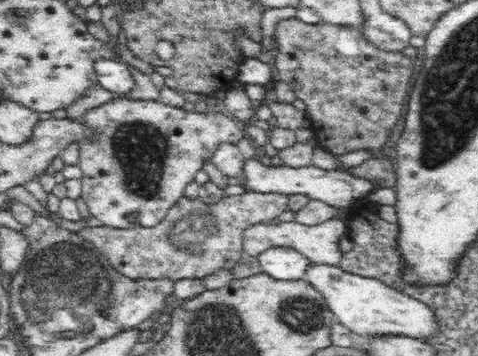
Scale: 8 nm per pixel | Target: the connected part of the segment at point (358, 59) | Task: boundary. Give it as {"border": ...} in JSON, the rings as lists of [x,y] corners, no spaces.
{"border":[[[298,18],[282,19],[275,24],[276,59],[272,61],[272,67],[280,73],[278,77],[294,77],[294,81],[288,81],[296,90],[296,95],[306,105],[309,115],[310,129],[314,131],[314,137],[320,147],[336,155],[352,153],[360,149],[376,151],[388,140],[388,135],[394,121],[394,113],[398,115],[400,105],[406,103],[406,91],[412,77],[415,65],[402,52],[388,52],[374,47],[361,33],[362,27],[332,26],[326,23],[309,24]]]}

